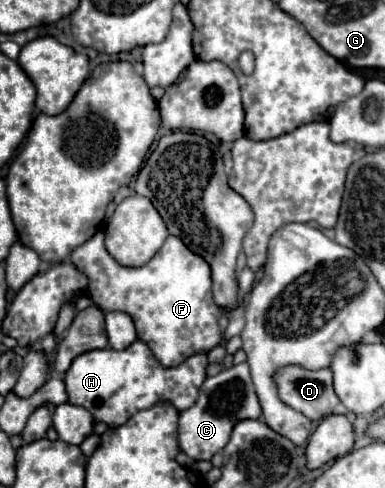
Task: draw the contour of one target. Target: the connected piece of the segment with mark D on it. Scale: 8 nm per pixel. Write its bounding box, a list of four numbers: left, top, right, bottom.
[275,365,339,421]

